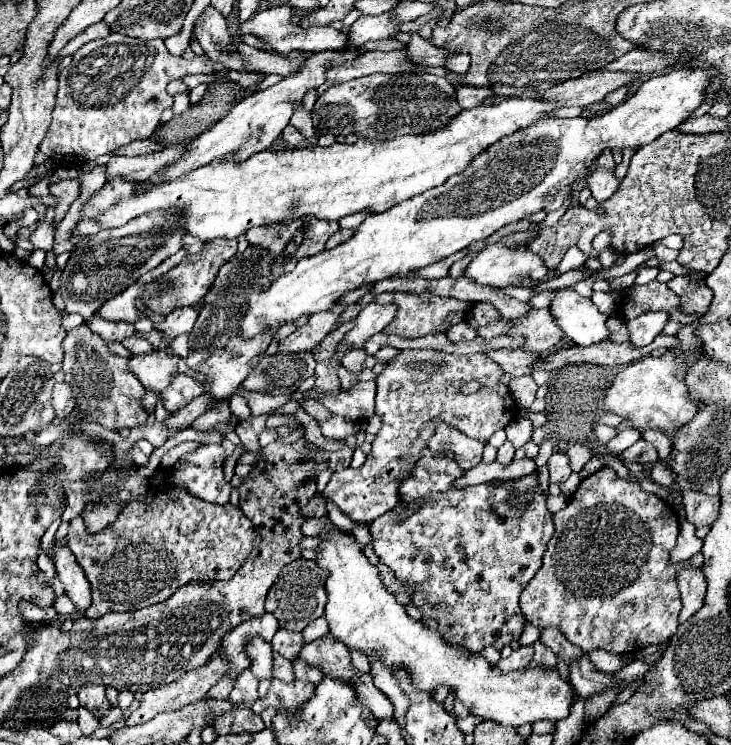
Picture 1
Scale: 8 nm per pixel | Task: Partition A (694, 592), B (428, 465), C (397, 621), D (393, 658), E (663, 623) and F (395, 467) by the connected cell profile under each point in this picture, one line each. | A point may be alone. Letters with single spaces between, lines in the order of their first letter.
A
B
C D
E
F

